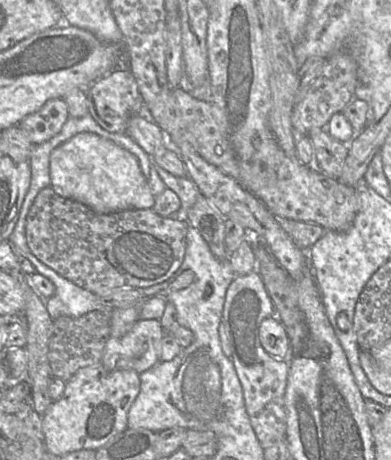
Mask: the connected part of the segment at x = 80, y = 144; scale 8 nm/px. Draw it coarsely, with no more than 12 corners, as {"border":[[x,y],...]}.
{"border":[[78,133],[53,150],[50,187],[99,214],[152,209],[137,158]]}

